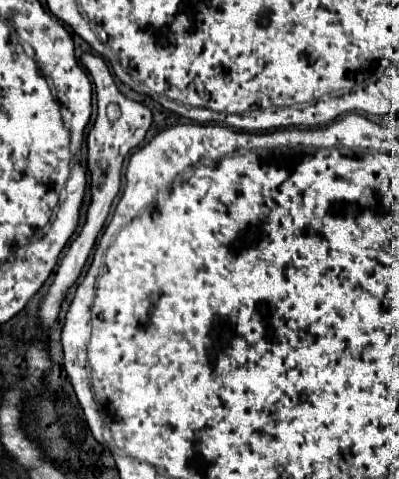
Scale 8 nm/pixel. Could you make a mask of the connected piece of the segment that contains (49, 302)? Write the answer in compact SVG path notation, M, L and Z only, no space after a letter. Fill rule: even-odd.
M84 54L82 64L88 68L88 72L94 80L96 98L98 98L96 100L98 116L96 116L96 122L94 122L94 126L88 134L88 170L90 170L90 176L92 176L92 184L90 184L92 202L90 202L90 208L88 208L88 214L86 214L86 224L82 226L78 238L70 244L66 256L62 258L62 262L56 270L52 286L48 288L46 296L42 298L42 302L38 306L38 328L40 330L48 330L56 322L62 300L66 298L66 294L74 286L74 282L78 280L78 276L80 276L80 272L82 272L82 268L88 260L88 254L94 248L94 242L96 242L96 238L98 238L98 234L100 234L100 230L106 222L110 206L120 192L120 172L122 172L124 156L144 140L144 136L146 136L146 132L152 124L152 112L144 104L134 102L134 100L126 98L124 94L120 94L108 66L104 64L104 60L100 56Z

